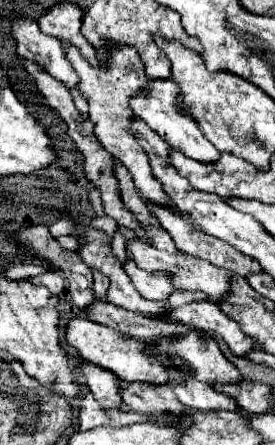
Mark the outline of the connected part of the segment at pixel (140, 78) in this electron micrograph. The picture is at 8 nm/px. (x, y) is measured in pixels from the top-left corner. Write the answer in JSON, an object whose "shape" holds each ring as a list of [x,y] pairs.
{"shape":[[[61,41],[61,47],[65,51],[65,57],[69,59],[71,67],[77,71],[79,75],[79,83],[77,83],[77,91],[87,99],[89,105],[89,119],[95,125],[95,135],[101,141],[103,149],[107,149],[107,153],[111,153],[115,159],[119,159],[129,173],[135,179],[137,191],[143,195],[143,199],[147,201],[155,201],[159,205],[167,205],[171,207],[171,201],[165,197],[161,183],[153,177],[151,167],[149,167],[149,159],[147,155],[139,149],[139,145],[135,143],[133,135],[127,133],[129,127],[129,117],[135,117],[133,111],[129,109],[129,97],[133,95],[133,89],[139,89],[141,85],[145,85],[147,77],[145,71],[141,69],[141,61],[137,57],[137,49],[131,45],[121,45],[121,43],[109,43],[105,61],[99,59],[99,65],[93,67],[75,45]]]}

